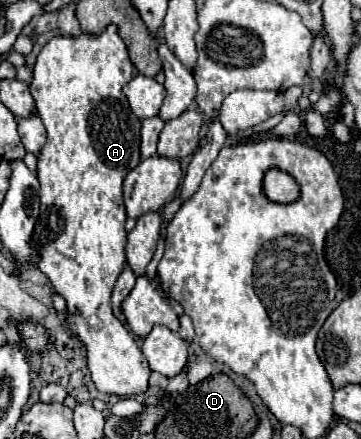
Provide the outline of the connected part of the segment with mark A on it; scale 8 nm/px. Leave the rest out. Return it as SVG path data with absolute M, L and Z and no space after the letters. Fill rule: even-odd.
M108 26L100 36L82 34L78 38L52 38L40 50L30 94L48 130L48 140L38 154L40 216L32 232L32 248L40 252L36 266L50 280L52 292L66 300L66 326L86 346L86 364L92 382L100 392L116 396L142 394L148 388L148 360L136 346L124 324L112 314L112 288L126 264L126 208L122 202L122 182L140 162L140 120L132 114L122 86L134 78L134 64L116 26Z

